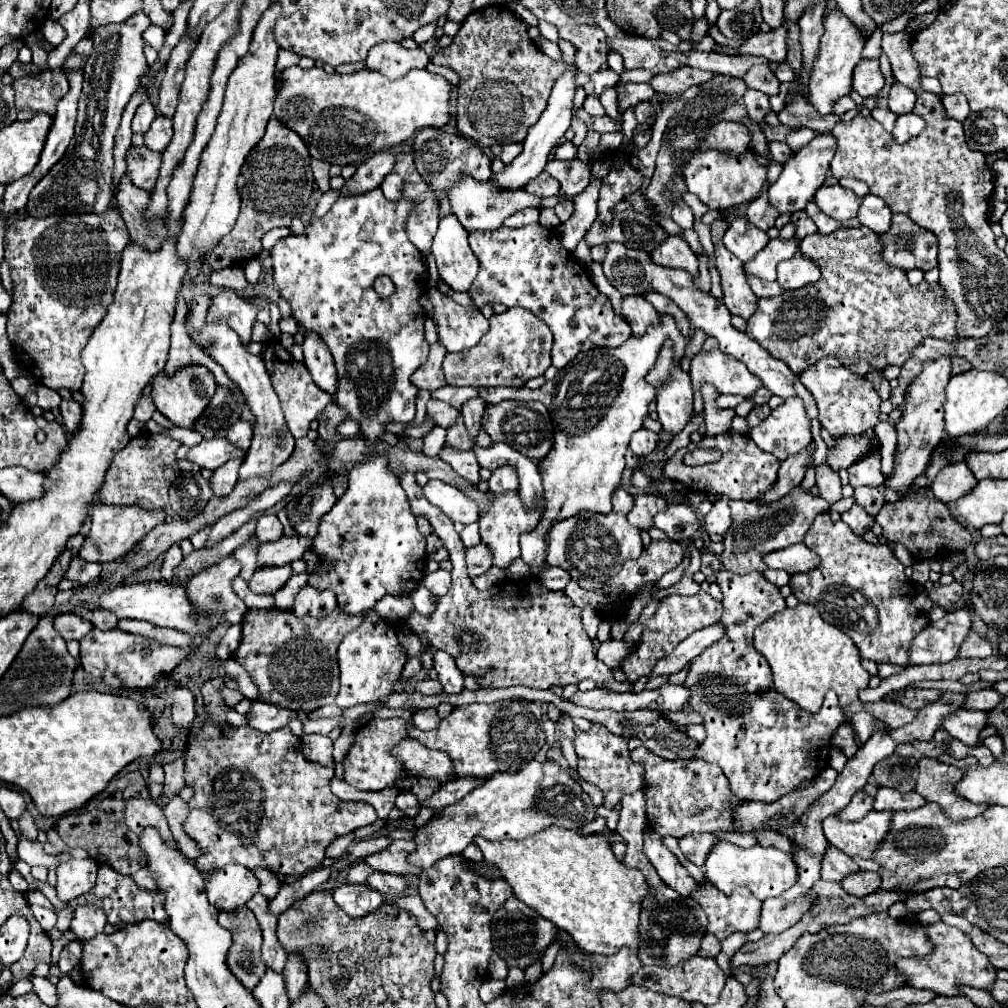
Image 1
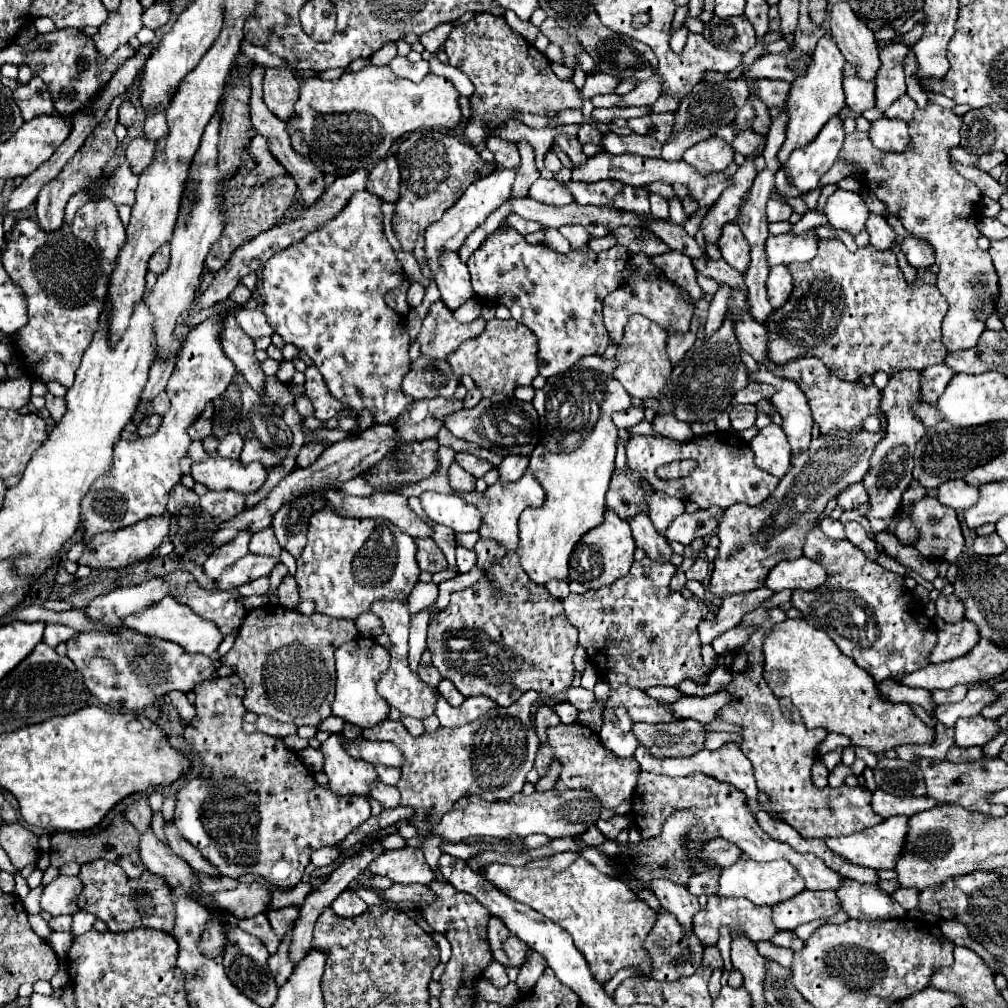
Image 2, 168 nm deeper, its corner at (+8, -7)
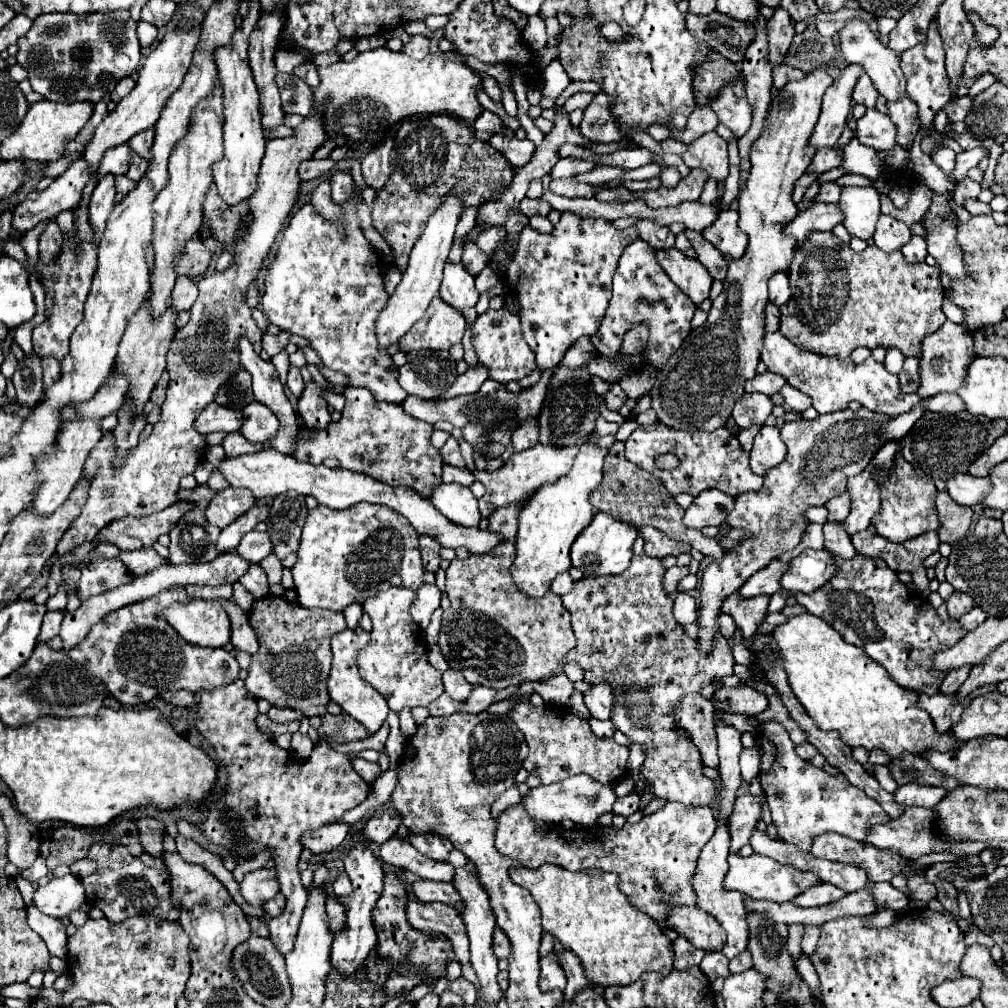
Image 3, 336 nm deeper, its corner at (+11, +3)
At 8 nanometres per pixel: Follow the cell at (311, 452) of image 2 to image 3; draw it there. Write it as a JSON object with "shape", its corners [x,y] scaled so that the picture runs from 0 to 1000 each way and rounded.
{"shape":[[[342,385],[340,393],[344,395],[344,401],[340,405],[338,417],[328,419],[318,429],[305,427],[303,433],[297,433],[291,454],[297,458],[309,458],[309,460],[318,460],[320,454],[334,454],[338,464],[364,470],[364,472],[368,472],[380,480],[386,480],[386,482],[406,482],[416,492],[426,494],[430,488],[430,482],[438,480],[438,462],[439,462],[436,446],[430,444],[426,438],[426,435],[430,431],[430,423],[422,421],[420,417],[410,417],[410,413],[402,411],[402,407],[396,401],[374,399],[370,395],[370,391],[362,385]]]}

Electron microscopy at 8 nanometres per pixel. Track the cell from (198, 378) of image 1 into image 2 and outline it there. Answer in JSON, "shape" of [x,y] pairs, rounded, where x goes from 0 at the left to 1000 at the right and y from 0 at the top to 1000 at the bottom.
{"shape":[[[204,403],[200,411],[194,415],[194,419],[187,425],[187,433],[190,437],[202,437],[210,427],[210,403]]]}

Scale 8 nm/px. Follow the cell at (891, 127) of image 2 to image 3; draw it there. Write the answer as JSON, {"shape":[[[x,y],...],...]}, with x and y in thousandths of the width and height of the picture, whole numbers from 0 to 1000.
{"shape":[[[860,109],[854,119],[850,119],[850,139],[868,149],[884,149],[888,145],[888,127],[880,113],[870,109]]]}

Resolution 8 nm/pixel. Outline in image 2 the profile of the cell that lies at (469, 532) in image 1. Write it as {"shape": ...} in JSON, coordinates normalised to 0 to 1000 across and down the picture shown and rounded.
{"shape":[[[454,542],[452,556],[454,556],[454,567],[464,567],[472,558],[472,550],[470,550],[470,546],[462,546],[462,544]]]}

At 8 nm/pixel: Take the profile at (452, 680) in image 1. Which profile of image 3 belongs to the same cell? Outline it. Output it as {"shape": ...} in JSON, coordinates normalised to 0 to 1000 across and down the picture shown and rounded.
{"shape":[[[449,663],[439,667],[439,679],[441,679],[441,688],[445,688],[453,696],[461,696],[469,685],[469,681],[459,673],[459,669]]]}

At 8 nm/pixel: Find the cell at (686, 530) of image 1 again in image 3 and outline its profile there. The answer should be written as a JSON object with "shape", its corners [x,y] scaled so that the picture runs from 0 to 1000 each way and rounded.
{"shape":[[[713,486],[695,488],[688,500],[682,504],[678,516],[684,524],[699,524],[699,522],[715,522],[721,510],[727,506],[729,496]]]}

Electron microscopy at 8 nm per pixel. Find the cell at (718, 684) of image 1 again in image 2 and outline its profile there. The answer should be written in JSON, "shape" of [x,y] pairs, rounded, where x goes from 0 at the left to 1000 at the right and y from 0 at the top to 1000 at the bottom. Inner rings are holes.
{"shape":[[[748,603],[746,607],[738,609],[732,623],[748,623],[748,629],[744,629],[742,637],[730,645],[726,651],[726,659],[722,667],[726,669],[726,675],[716,683],[716,687],[724,688],[724,696],[712,706],[712,714],[724,716],[734,720],[732,726],[736,730],[736,736],[732,742],[738,746],[738,750],[748,760],[748,770],[752,776],[752,784],[762,788],[766,798],[764,806],[778,812],[786,821],[790,821],[798,831],[817,831],[817,829],[841,829],[847,825],[853,825],[861,819],[867,819],[875,815],[871,808],[865,806],[863,794],[865,786],[849,780],[833,780],[833,782],[819,782],[813,784],[806,780],[806,758],[812,754],[812,738],[819,732],[819,722],[800,724],[794,716],[794,708],[790,708],[790,700],[782,696],[782,692],[770,692],[766,685],[762,685],[758,673],[756,673],[756,661],[758,651],[754,649],[758,629],[772,617],[778,617],[780,609],[772,603]],[[754,655],[754,675],[750,669],[750,661]]]}

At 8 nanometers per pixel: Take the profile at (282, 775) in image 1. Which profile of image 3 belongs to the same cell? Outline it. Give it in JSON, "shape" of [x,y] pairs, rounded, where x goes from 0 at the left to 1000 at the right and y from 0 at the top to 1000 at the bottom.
{"shape":[[[241,675],[197,688],[193,720],[209,736],[217,756],[227,768],[225,786],[207,800],[207,812],[197,819],[197,825],[207,835],[223,839],[239,851],[251,851],[261,841],[271,843],[285,899],[279,909],[267,913],[267,923],[273,940],[285,946],[291,942],[305,897],[305,883],[299,879],[299,869],[295,865],[297,847],[301,843],[297,831],[307,823],[328,817],[332,812],[340,810],[340,806],[356,800],[364,792],[366,780],[350,766],[346,752],[323,736],[315,737],[305,754],[293,754],[285,744],[277,744],[271,734],[255,722],[255,708],[255,692],[245,687]]]}

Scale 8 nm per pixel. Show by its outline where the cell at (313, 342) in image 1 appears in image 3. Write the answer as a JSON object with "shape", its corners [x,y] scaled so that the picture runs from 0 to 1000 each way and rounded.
{"shape":[[[309,379],[303,383],[303,387],[297,395],[295,407],[307,427],[318,427],[328,421],[328,411],[324,407],[324,399],[320,397],[318,389],[320,389],[320,385],[314,379]]]}

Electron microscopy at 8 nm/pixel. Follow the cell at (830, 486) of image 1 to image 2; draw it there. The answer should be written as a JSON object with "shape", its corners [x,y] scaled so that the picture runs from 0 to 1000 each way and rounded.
{"shape":[[[823,512],[813,514],[813,516],[812,516],[812,524],[813,524],[821,534],[829,534],[829,536],[839,534],[839,532],[837,532],[837,522],[835,522],[831,516],[823,514]]]}

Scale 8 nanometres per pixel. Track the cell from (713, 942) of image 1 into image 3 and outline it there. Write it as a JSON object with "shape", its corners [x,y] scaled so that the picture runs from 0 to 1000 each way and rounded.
{"shape":[[[703,944],[699,946],[697,954],[695,954],[695,962],[699,964],[699,968],[707,974],[711,968],[715,970],[721,970],[725,964],[723,964],[723,952],[719,946],[715,944]]]}

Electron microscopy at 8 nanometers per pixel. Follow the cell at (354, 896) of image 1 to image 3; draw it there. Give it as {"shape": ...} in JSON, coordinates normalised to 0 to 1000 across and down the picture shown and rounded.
{"shape":[[[338,865],[338,867],[332,871],[332,875],[330,875],[330,885],[332,885],[334,889],[342,889],[342,887],[348,885],[348,873],[346,873],[344,865]]]}

